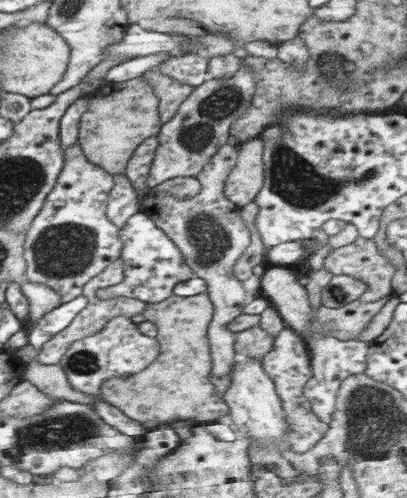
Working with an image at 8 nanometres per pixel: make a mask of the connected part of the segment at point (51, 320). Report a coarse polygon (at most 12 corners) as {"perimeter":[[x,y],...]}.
{"perimeter":[[89,299],[47,313],[31,325],[29,345],[41,351],[87,309]]}

